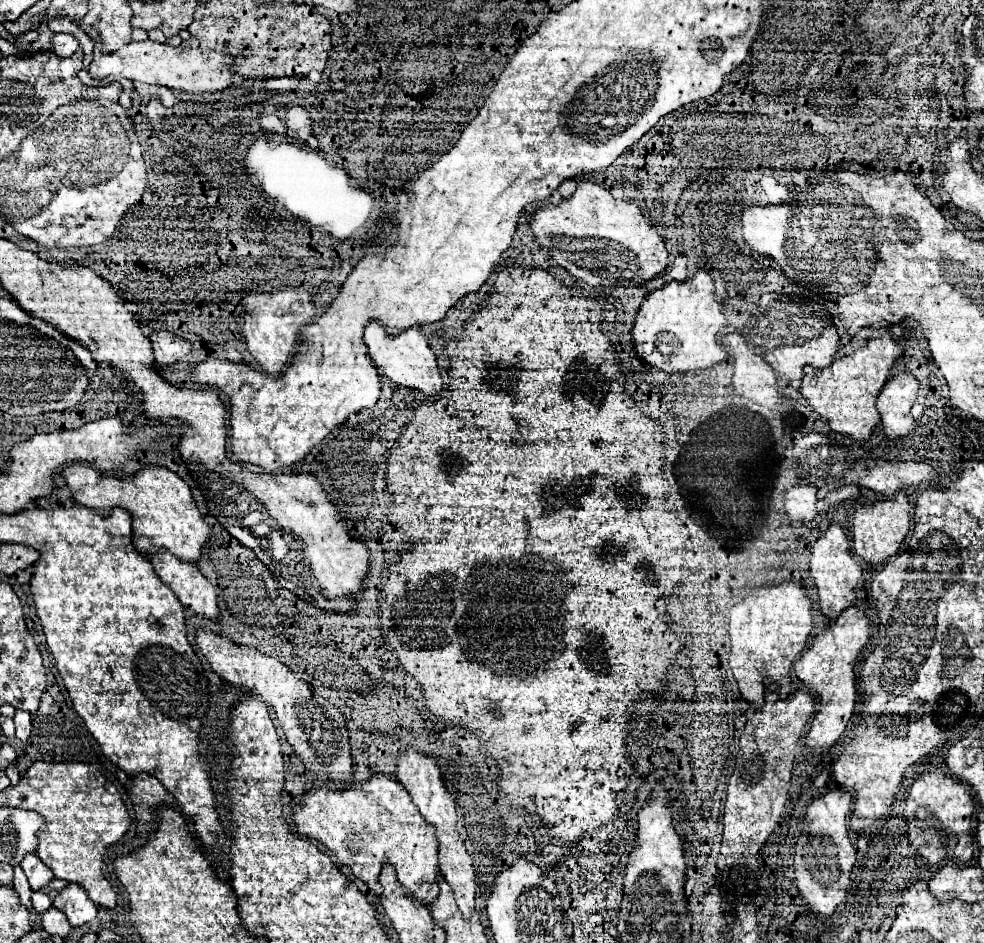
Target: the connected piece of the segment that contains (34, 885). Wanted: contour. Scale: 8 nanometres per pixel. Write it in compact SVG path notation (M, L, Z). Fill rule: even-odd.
M36 852L26 854L20 866L22 866L22 870L24 870L24 874L26 874L32 890L38 890L38 888L46 886L54 878L52 870L46 868L46 864L36 856Z

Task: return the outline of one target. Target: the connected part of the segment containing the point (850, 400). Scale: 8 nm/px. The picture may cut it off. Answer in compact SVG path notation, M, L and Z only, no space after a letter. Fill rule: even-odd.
M882 336L876 340L868 340L866 346L856 350L850 356L836 358L830 366L816 370L806 370L802 378L802 394L810 402L810 406L830 422L834 432L842 432L852 436L854 440L866 440L874 426L880 422L880 414L876 408L876 398L886 384L890 370L896 358L904 352L906 342L894 340L890 336Z

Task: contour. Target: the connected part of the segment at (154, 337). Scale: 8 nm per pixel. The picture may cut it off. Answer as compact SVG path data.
M154 332L154 334L150 334L150 342L152 342L152 350L156 356L158 368L182 360L192 350L188 340L178 338L172 332Z

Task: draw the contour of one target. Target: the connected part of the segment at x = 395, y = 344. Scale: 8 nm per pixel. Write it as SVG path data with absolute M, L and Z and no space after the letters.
M370 320L364 328L364 344L370 350L374 364L382 368L382 374L397 386L418 389L427 396L435 396L442 391L443 381L436 358L432 358L432 350L426 344L420 328L406 328L398 334L388 334L380 320Z

